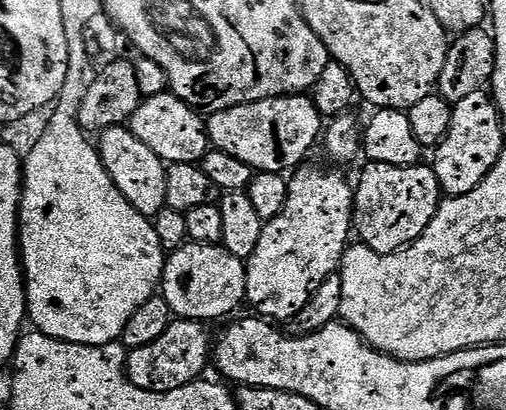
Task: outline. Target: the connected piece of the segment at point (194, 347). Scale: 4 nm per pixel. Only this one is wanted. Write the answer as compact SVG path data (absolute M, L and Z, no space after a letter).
M172 320L153 344L128 353L127 379L137 388L145 388L145 392L173 392L173 388L185 388L185 384L200 381L203 369L213 358L213 334L207 330L210 329L201 322Z

